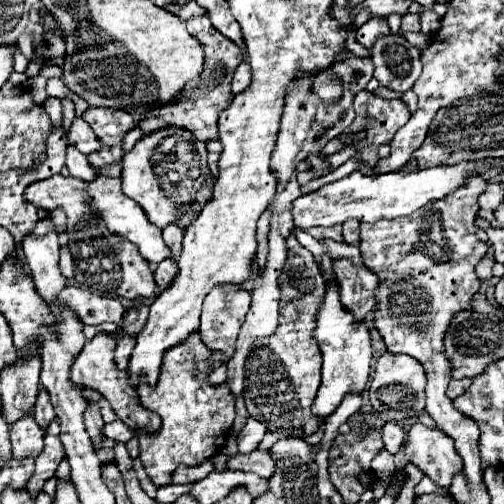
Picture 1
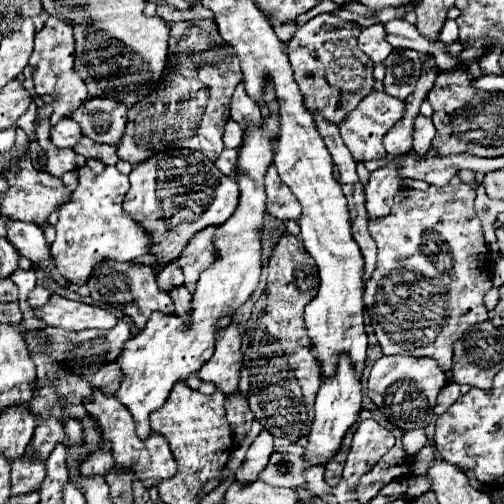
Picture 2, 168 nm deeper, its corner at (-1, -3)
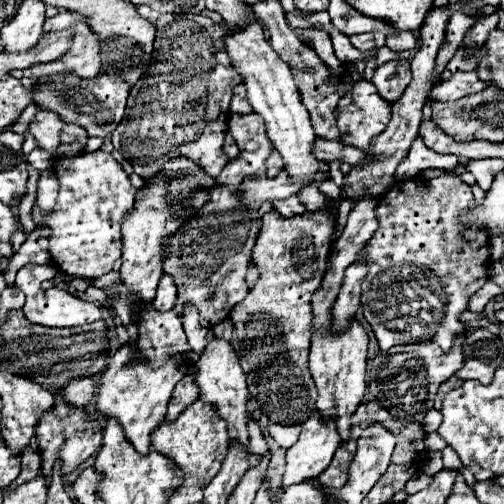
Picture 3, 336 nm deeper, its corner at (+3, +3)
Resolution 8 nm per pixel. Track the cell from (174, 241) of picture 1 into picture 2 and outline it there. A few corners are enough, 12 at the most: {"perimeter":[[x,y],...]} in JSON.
{"perimeter":[[177,262],[157,272],[159,290],[171,292],[183,284]]}

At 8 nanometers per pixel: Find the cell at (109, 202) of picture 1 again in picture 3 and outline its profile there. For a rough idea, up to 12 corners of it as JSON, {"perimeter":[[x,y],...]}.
{"perimeter":[[103,150],[57,158],[51,260],[95,280],[121,258],[135,188]]}

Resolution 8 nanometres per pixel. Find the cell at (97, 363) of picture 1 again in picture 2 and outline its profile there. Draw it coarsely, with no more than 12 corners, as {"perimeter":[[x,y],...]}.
{"perimeter":[[93,390],[85,402],[117,470],[147,490],[177,474],[165,438],[141,442],[117,398]]}

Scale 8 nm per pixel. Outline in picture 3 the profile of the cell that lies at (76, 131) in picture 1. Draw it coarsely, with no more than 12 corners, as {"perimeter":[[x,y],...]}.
{"perimeter":[[39,110],[29,124],[49,154],[61,144],[65,122],[57,112]]}

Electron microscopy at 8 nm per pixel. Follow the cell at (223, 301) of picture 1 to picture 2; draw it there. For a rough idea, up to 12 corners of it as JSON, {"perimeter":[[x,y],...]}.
{"perimeter":[[239,326],[215,334],[215,354],[197,372],[225,396],[239,390]]}

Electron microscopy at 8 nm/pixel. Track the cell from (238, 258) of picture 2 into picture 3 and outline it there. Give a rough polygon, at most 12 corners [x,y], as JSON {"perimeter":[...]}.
{"perimeter":[[125,344],[101,376],[97,408],[147,454],[183,356],[153,368]]}

